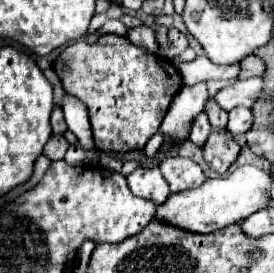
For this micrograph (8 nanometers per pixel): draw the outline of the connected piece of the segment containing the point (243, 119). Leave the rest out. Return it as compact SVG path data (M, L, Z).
M236 107L230 111L230 121L228 121L228 131L232 135L242 135L246 133L254 123L252 111L248 107Z

